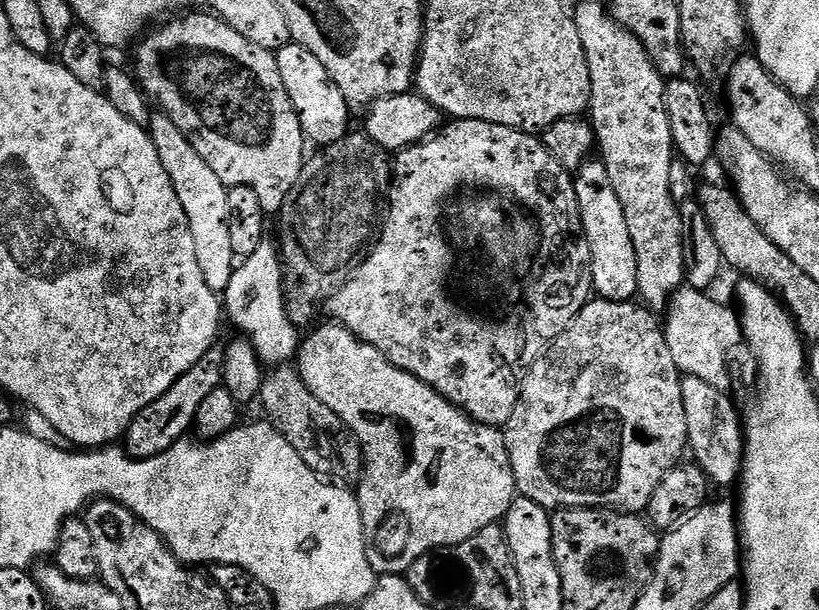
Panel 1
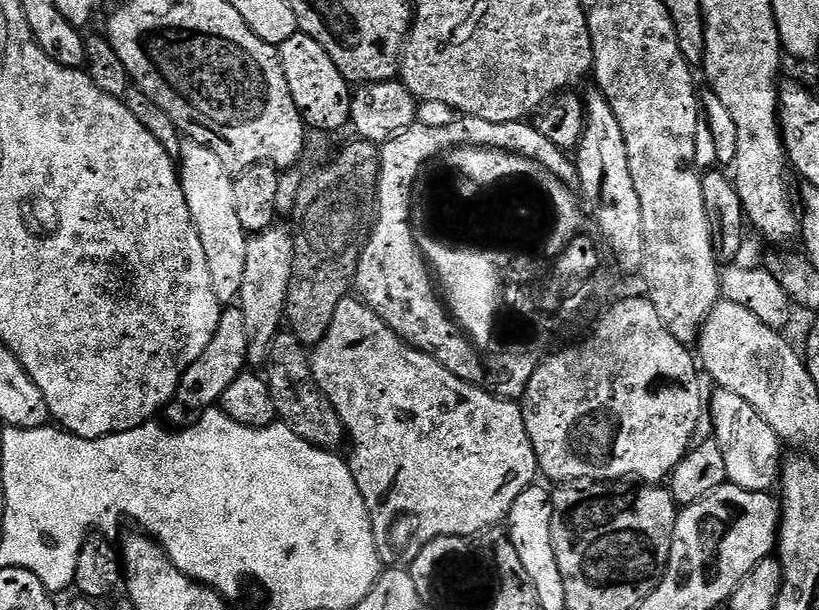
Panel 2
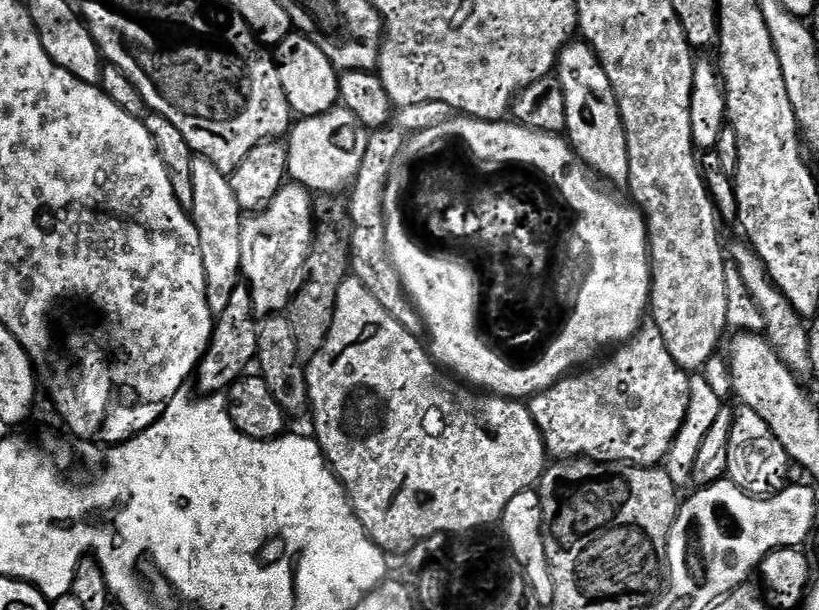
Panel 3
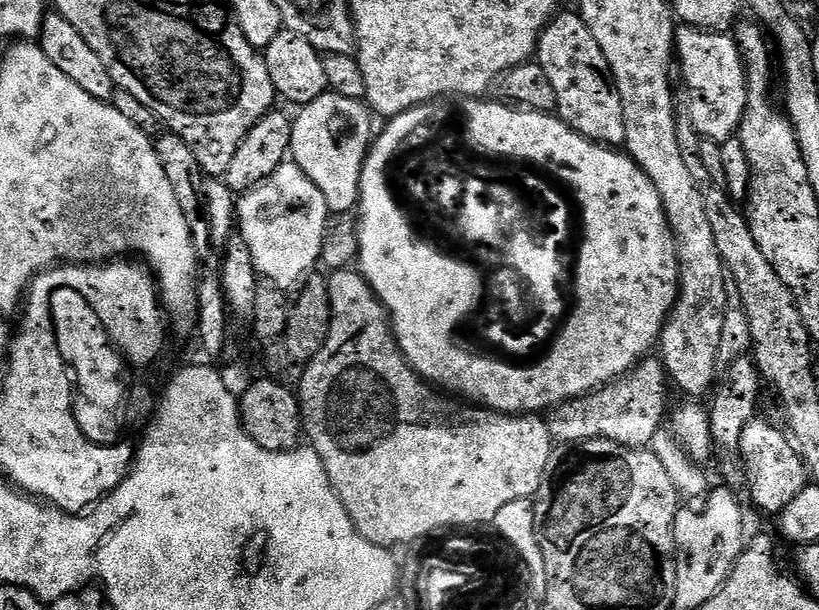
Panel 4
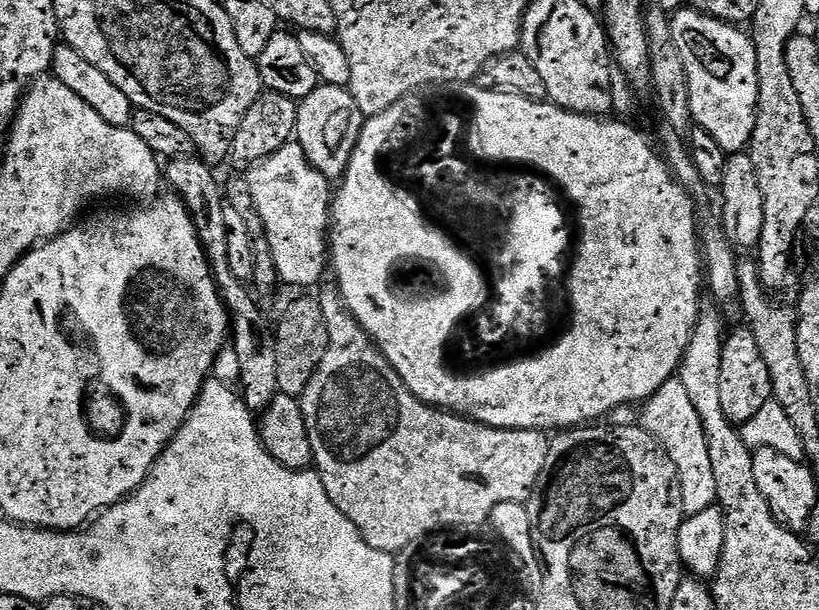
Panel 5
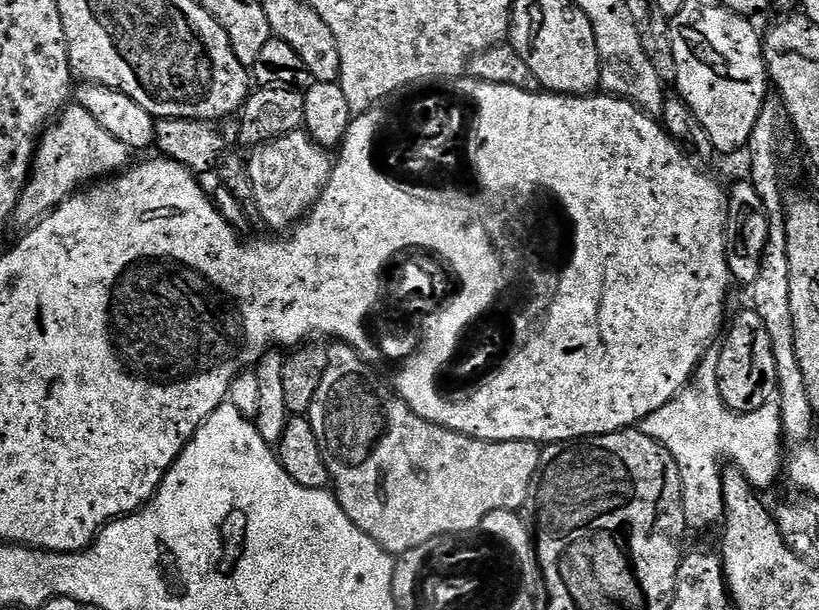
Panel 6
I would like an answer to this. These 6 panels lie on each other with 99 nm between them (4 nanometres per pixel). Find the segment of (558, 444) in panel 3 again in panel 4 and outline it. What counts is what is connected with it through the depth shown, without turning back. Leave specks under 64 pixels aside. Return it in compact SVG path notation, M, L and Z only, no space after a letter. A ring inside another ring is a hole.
M648 358L636 365L627 376L614 384L599 388L588 396L579 396L551 409L552 420L547 421L553 437L565 444L578 440L609 440L627 448L651 445L656 433L661 431L664 415L668 412L670 381L659 359Z

